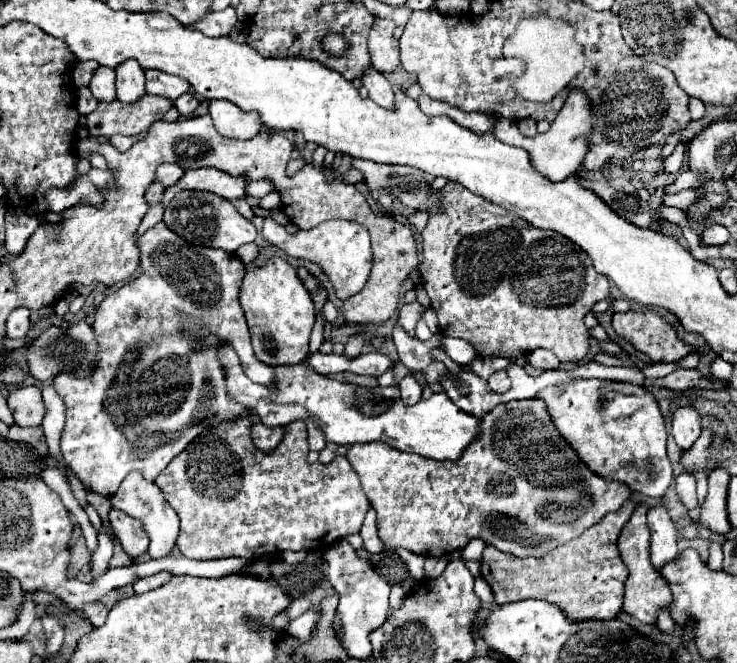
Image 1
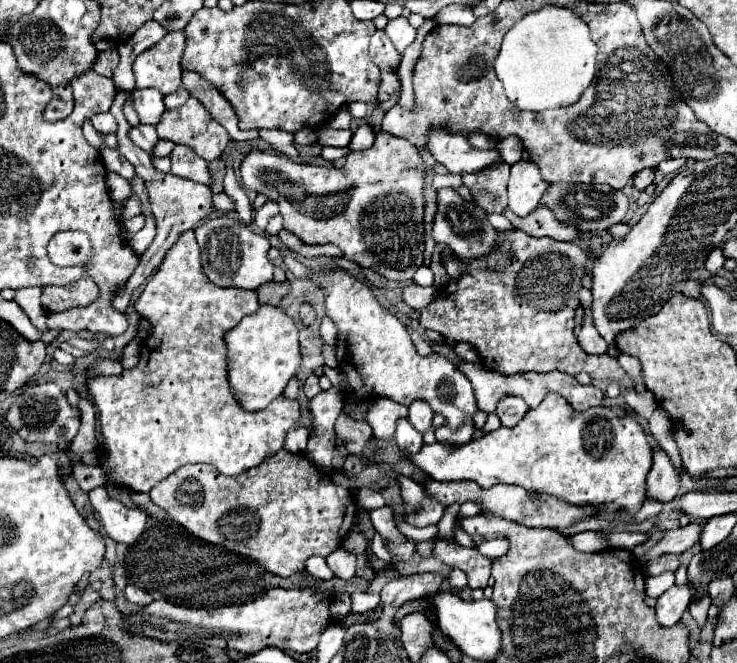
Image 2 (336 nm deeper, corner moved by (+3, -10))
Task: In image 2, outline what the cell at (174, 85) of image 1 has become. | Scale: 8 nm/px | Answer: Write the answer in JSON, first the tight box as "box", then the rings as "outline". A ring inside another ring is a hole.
{"box":[133,31,185,95],"outline":[[[175,31],[165,35],[151,51],[143,51],[139,59],[133,63],[133,73],[137,79],[137,87],[153,87],[163,95],[177,91],[181,85],[181,55],[185,49],[183,31]]]}

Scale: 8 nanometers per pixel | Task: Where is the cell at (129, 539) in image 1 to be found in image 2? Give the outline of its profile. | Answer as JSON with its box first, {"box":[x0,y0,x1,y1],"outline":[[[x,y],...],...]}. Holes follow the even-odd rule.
{"box":[89,487,147,545],"outline":[[[97,487],[89,491],[89,499],[93,509],[99,513],[103,531],[117,543],[131,545],[145,531],[147,513],[137,507],[127,507],[117,499],[111,499],[105,487]]]}

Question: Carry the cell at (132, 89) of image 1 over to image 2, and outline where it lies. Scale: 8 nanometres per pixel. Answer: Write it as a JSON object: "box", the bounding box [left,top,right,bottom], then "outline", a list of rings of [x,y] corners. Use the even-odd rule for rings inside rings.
{"box":[131,89,165,125],"outline":[[[135,89],[131,91],[131,97],[135,101],[135,111],[139,113],[139,121],[147,125],[157,125],[161,115],[165,113],[163,93],[155,89]]]}

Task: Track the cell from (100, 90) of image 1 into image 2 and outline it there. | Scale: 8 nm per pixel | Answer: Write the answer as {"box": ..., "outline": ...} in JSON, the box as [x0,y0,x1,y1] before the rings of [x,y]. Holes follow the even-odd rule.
{"box":[91,113,117,133],"outline":[[[99,113],[91,119],[91,123],[99,133],[115,133],[117,131],[117,121],[111,113]]]}

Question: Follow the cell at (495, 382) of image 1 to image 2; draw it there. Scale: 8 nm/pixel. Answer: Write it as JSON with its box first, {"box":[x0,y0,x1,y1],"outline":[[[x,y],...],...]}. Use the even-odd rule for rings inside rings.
{"box":[495,395,529,427],"outline":[[[505,395],[497,403],[497,409],[495,409],[503,427],[515,427],[519,423],[519,419],[523,419],[523,413],[527,413],[527,411],[529,411],[527,403],[523,403],[523,399],[519,399],[515,395]]]}

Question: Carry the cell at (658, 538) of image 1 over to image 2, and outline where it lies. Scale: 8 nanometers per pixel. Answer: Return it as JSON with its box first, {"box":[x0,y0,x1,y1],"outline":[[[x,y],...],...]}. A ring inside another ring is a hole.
{"box":[657,585,691,627],"outline":[[[673,585],[669,591],[665,591],[659,599],[657,599],[657,621],[663,627],[673,627],[675,623],[681,623],[683,613],[687,611],[691,603],[691,589],[685,587],[677,587]]]}

